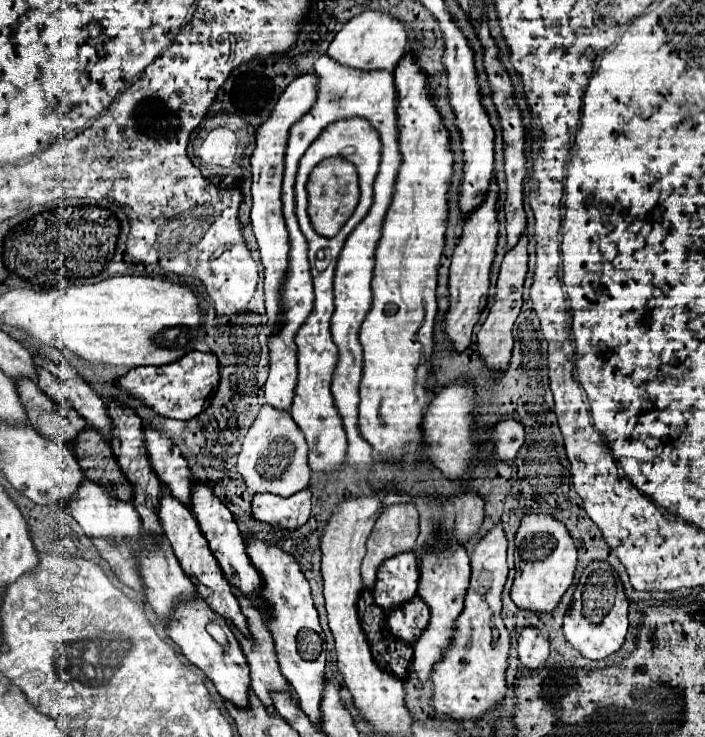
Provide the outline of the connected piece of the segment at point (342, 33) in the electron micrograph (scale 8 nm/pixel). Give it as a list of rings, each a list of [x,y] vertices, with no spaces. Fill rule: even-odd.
[[[364,11],[362,15],[350,19],[334,37],[328,49],[328,57],[336,63],[360,71],[376,71],[384,69],[388,73],[394,73],[398,61],[406,53],[406,31],[400,21],[394,21],[392,17],[386,17],[382,11]]]

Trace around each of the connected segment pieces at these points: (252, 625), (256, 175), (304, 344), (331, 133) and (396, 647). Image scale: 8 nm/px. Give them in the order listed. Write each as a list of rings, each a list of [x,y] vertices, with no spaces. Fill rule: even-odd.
[[[232,587],[232,593],[236,595],[236,599],[238,599],[238,603],[240,603],[240,609],[242,609],[242,613],[244,613],[246,621],[248,621],[248,631],[250,631],[250,635],[252,635],[252,637],[248,639],[248,637],[244,637],[244,635],[232,625],[234,635],[236,635],[236,639],[240,641],[240,647],[242,647],[244,655],[246,655],[248,665],[250,665],[250,687],[252,687],[254,693],[260,697],[260,701],[266,705],[266,709],[270,709],[270,713],[276,713],[274,703],[272,703],[272,699],[270,699],[270,693],[272,693],[272,691],[278,691],[278,689],[288,689],[290,683],[286,681],[286,677],[282,677],[282,671],[278,669],[278,659],[274,657],[274,643],[270,641],[270,633],[268,633],[268,629],[266,629],[264,615],[258,613],[254,601],[252,601],[250,597],[246,597],[242,591],[238,591],[236,587]]]
[[[312,73],[294,79],[280,95],[270,119],[264,121],[256,131],[256,149],[252,153],[252,227],[264,263],[264,295],[266,295],[266,315],[270,327],[274,327],[278,317],[278,295],[286,275],[288,251],[290,251],[290,241],[288,241],[286,223],[282,217],[282,203],[280,203],[280,185],[282,185],[288,129],[316,103],[316,85],[318,79],[312,77]]]
[[[332,259],[332,265],[324,273],[318,273],[312,267],[314,297],[316,297],[314,299],[314,311],[304,321],[304,325],[298,329],[296,339],[294,339],[296,345],[298,345],[298,385],[296,385],[296,391],[294,391],[294,403],[292,403],[290,413],[292,413],[292,419],[296,421],[296,425],[306,435],[306,441],[308,441],[308,447],[310,447],[310,469],[312,471],[322,471],[322,473],[340,469],[340,465],[344,463],[344,457],[346,457],[346,447],[348,447],[346,433],[344,433],[344,427],[342,427],[342,419],[340,419],[340,415],[334,407],[334,399],[332,399],[332,393],[330,393],[330,381],[332,381],[332,373],[334,373],[336,361],[338,361],[338,351],[336,351],[336,345],[334,345],[332,335],[330,335],[330,317],[334,313],[334,297],[332,297],[334,265],[336,265],[336,261]]]
[[[342,119],[338,123],[330,123],[320,135],[318,139],[308,147],[308,151],[304,153],[304,157],[300,159],[300,169],[298,169],[298,175],[296,175],[296,215],[298,215],[298,223],[300,223],[300,229],[310,245],[310,251],[312,251],[312,265],[314,265],[314,259],[316,259],[316,253],[314,251],[320,251],[322,247],[330,247],[332,253],[340,253],[346,237],[350,235],[350,231],[364,219],[364,215],[368,213],[370,205],[372,205],[372,183],[376,179],[376,173],[378,173],[378,165],[380,165],[380,137],[378,137],[378,131],[372,127],[370,121],[366,119]],[[326,157],[342,157],[342,159],[348,159],[350,163],[356,165],[358,169],[358,175],[360,175],[360,203],[354,211],[354,215],[346,221],[346,225],[338,231],[336,237],[332,239],[326,239],[322,235],[318,235],[314,229],[312,229],[312,223],[308,219],[308,213],[306,213],[306,203],[308,203],[308,197],[304,193],[306,189],[306,181],[308,181],[308,175],[310,171]]]
[[[368,589],[360,591],[358,615],[372,647],[374,661],[382,669],[394,673],[398,679],[404,679],[412,661],[412,645],[406,645],[402,639],[390,633],[390,627],[386,625],[386,611],[374,603],[372,591]]]

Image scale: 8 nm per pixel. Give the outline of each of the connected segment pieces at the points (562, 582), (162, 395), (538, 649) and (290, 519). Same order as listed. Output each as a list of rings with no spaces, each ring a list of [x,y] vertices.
[[[524,515],[516,533],[516,575],[512,585],[512,601],[528,611],[554,611],[566,589],[572,585],[576,571],[576,543],[568,529],[552,515]]]
[[[192,351],[186,357],[162,365],[162,367],[136,367],[130,373],[126,373],[122,379],[118,379],[118,387],[126,389],[132,397],[140,399],[148,407],[152,407],[158,415],[188,421],[196,415],[200,415],[210,403],[212,393],[218,387],[220,375],[218,375],[218,357],[214,353],[202,353]]]
[[[526,627],[518,635],[518,659],[528,669],[538,669],[548,659],[548,647],[548,639],[536,627]]]
[[[302,489],[292,497],[278,497],[274,493],[258,493],[252,501],[252,513],[256,521],[284,527],[284,529],[298,529],[310,517],[310,489]]]

